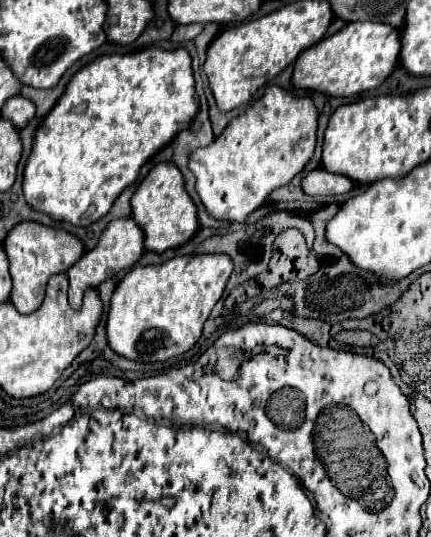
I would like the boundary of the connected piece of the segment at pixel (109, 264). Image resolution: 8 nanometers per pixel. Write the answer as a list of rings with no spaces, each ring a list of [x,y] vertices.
[[[132,217],[110,221],[102,233],[98,245],[92,251],[86,251],[84,257],[68,269],[68,279],[70,279],[68,303],[70,303],[70,307],[76,309],[76,305],[82,303],[82,293],[88,287],[98,287],[102,281],[108,281],[118,271],[134,267],[142,255],[144,255],[144,233],[138,227],[138,223]]]

